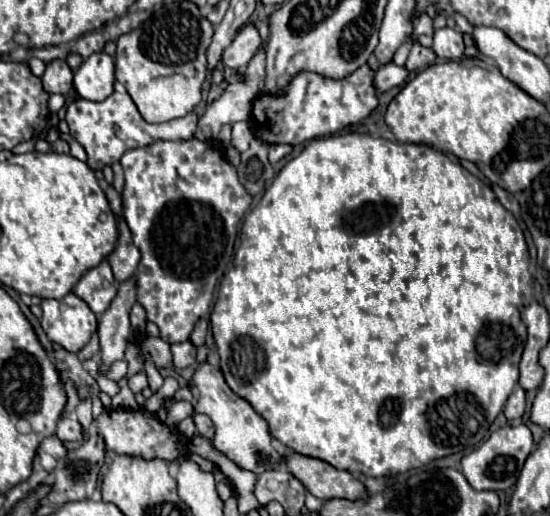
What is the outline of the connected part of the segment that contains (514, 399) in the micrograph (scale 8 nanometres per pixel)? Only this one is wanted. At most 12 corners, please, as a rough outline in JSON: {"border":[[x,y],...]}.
{"border":[[521,387],[509,395],[503,413],[519,419],[525,413],[525,391]]}

